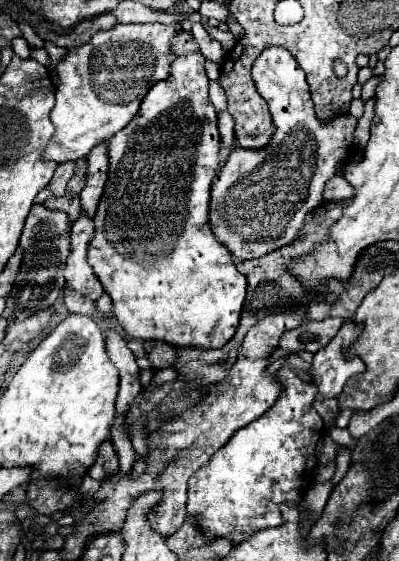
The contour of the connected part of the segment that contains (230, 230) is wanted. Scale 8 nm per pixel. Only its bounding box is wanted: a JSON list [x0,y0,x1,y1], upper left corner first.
[211,45,357,261]

